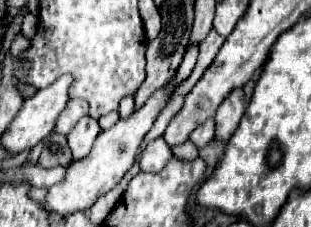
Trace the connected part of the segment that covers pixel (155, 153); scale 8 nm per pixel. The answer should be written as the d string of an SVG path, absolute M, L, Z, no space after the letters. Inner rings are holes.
M157 138L145 146L145 150L139 158L139 164L141 164L143 172L157 174L161 168L165 168L165 162L169 162L169 158L173 158L171 148L167 146L167 142L163 138Z

